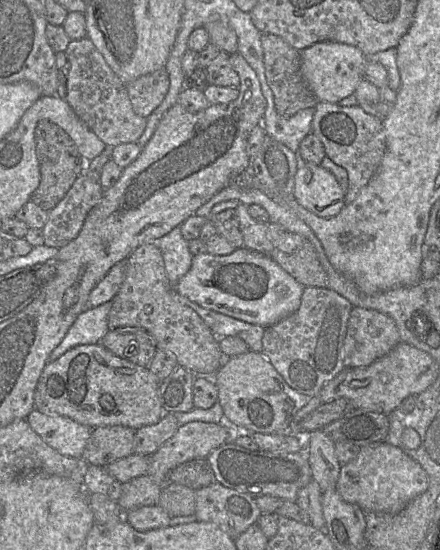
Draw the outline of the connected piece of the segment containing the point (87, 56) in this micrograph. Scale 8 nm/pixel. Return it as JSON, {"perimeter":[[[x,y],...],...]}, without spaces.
{"perimeter":[[[88,37],[70,40],[65,53],[68,60],[65,100],[75,114],[107,147],[137,143],[145,130],[147,118],[134,112],[126,84],[109,67],[93,42]]]}

